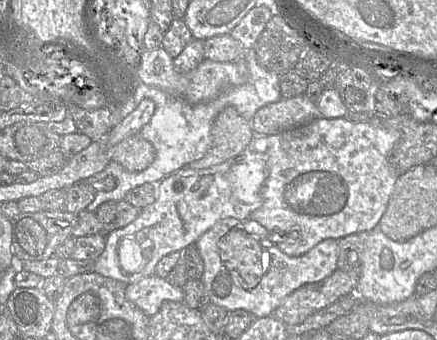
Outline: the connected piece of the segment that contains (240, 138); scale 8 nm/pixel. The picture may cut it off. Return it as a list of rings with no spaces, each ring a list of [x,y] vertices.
[[[226,107],[213,122],[211,146],[207,153],[181,169],[204,169],[237,157],[248,148],[253,138],[251,122],[234,107]]]

